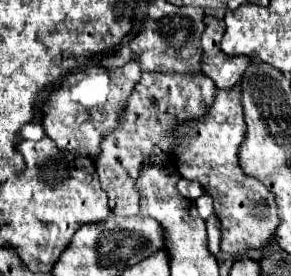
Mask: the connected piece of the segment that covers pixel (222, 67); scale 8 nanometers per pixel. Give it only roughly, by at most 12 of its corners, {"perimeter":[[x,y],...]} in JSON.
{"perimeter":[[205,16],[201,72],[217,88],[233,88],[251,58],[221,52],[223,24]]}

